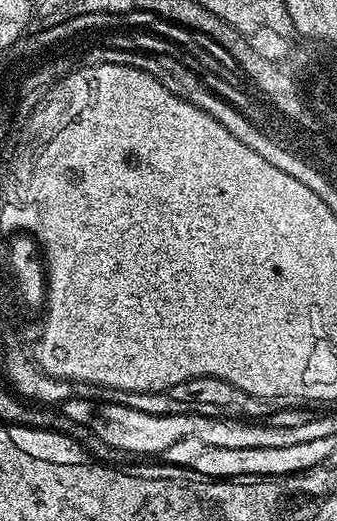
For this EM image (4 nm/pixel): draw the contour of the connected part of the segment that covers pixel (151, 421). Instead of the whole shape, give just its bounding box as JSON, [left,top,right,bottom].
[95,406,249,455]

